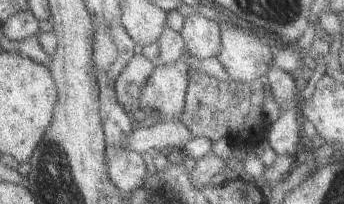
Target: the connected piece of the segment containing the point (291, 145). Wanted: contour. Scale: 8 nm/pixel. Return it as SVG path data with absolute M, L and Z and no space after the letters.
M296 108L282 110L280 117L270 122L265 139L270 148L278 154L287 154L295 157L300 149L299 140L302 123L300 113Z

